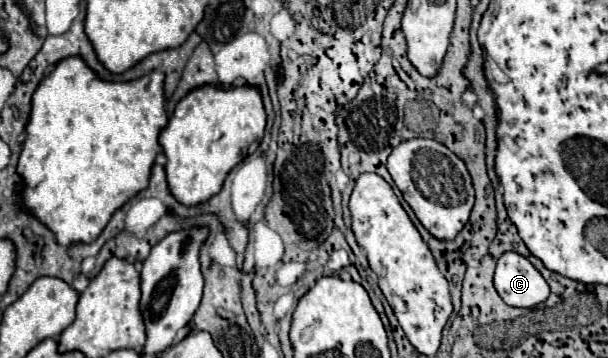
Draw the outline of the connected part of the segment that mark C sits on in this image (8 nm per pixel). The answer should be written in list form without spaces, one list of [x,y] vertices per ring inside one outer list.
[[[505,252],[497,260],[493,284],[503,302],[517,308],[533,308],[549,296],[545,278],[517,252]]]

